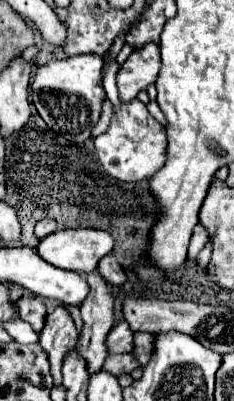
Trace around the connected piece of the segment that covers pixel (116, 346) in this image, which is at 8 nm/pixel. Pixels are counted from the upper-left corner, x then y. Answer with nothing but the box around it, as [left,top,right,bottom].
[108,321,134,353]

